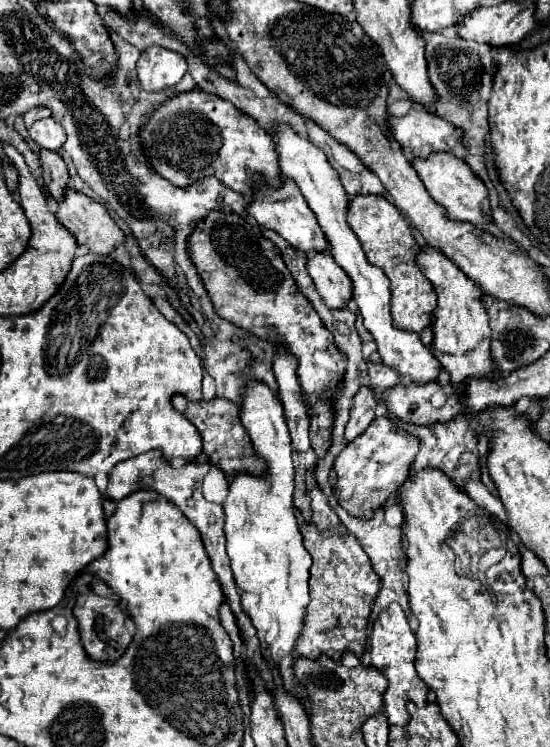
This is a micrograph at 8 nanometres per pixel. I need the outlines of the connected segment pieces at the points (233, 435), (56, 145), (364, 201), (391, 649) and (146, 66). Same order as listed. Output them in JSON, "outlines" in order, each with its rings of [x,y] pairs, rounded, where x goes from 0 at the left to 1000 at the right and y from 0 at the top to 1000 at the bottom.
{"outlines":[[[[391,533],[384,538],[369,535],[369,538],[358,538],[358,541],[344,538],[340,549],[336,549],[336,557],[362,576],[362,581],[369,586],[369,605],[380,610],[380,618],[387,624],[395,624],[402,632],[409,632],[409,635],[449,632],[456,637],[482,635],[482,618],[471,616],[467,605],[460,602],[456,586],[438,568],[435,546],[424,538],[402,535],[402,533]]],[[[96,158],[67,161],[53,171],[53,182],[75,198],[85,198],[85,201],[107,201],[115,195],[115,190],[118,190],[118,174]]],[[[645,262],[635,270],[631,300],[653,319],[667,348],[693,359],[711,378],[711,420],[718,439],[740,444],[765,444],[784,436],[784,420],[791,415],[795,396],[787,391],[784,378],[769,369],[762,356],[755,353],[762,329],[751,319],[747,303],[733,295],[729,284],[696,262]]],[[[722,806],[707,809],[704,817],[693,819],[693,825],[682,830],[678,835],[678,846],[675,846],[675,889],[700,902],[700,908],[707,910],[707,921],[700,926],[700,956],[707,969],[718,972],[740,972],[744,967],[744,953],[740,953],[740,942],[751,940],[762,948],[776,945],[776,916],[758,905],[755,900],[755,873],[758,873],[758,854],[740,833],[736,819],[729,817],[729,811]]],[[[267,64],[249,80],[249,102],[264,120],[293,120],[318,115],[340,96],[340,83],[329,72],[300,64]]]]}

